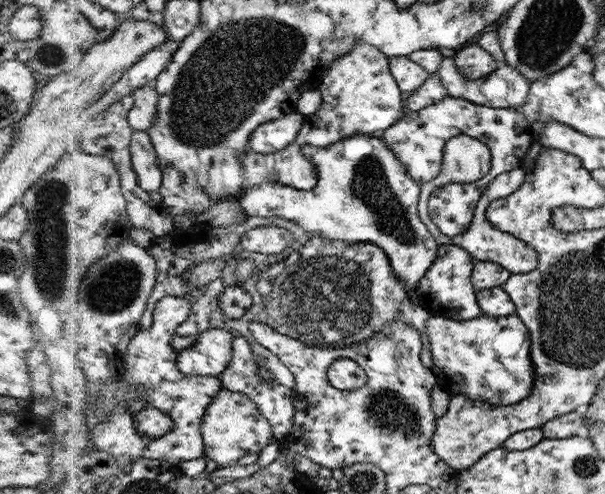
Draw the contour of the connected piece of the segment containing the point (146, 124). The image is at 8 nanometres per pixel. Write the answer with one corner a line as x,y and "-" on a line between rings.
148,84
136,89
135,108
129,114
129,120
135,130
150,131
159,116
160,93
155,85

